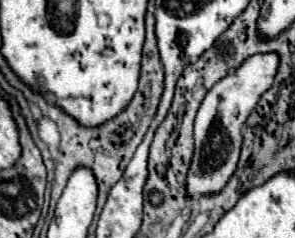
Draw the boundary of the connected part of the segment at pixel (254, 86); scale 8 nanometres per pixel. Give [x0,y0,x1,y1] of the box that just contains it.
[187,53,279,197]

